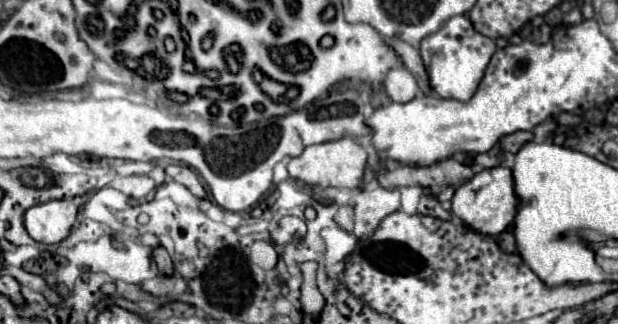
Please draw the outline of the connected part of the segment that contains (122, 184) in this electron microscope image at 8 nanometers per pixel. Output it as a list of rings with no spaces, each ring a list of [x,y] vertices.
[[[124,176],[124,178],[114,180],[114,188],[120,190],[122,194],[126,194],[126,196],[142,198],[150,190],[154,190],[154,182],[148,176]]]

